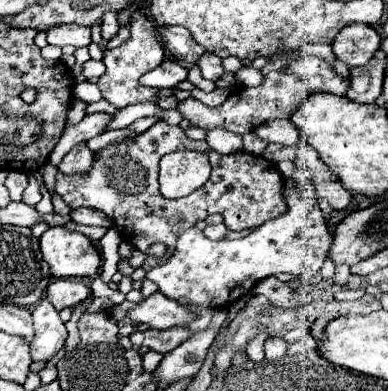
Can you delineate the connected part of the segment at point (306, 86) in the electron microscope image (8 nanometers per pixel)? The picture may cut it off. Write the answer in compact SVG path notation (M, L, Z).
M282 53L282 55L272 55L270 63L262 69L264 71L264 81L258 87L244 87L236 93L232 93L222 105L218 107L206 107L200 101L188 97L186 101L178 103L178 111L182 113L184 119L188 119L194 127L200 127L204 131L222 127L228 129L236 135L246 135L258 125L272 121L272 119L288 119L296 107L310 95L310 93L334 93L334 95L344 95L348 93L350 87L350 77L338 75L326 61L318 57L296 57L292 53Z

